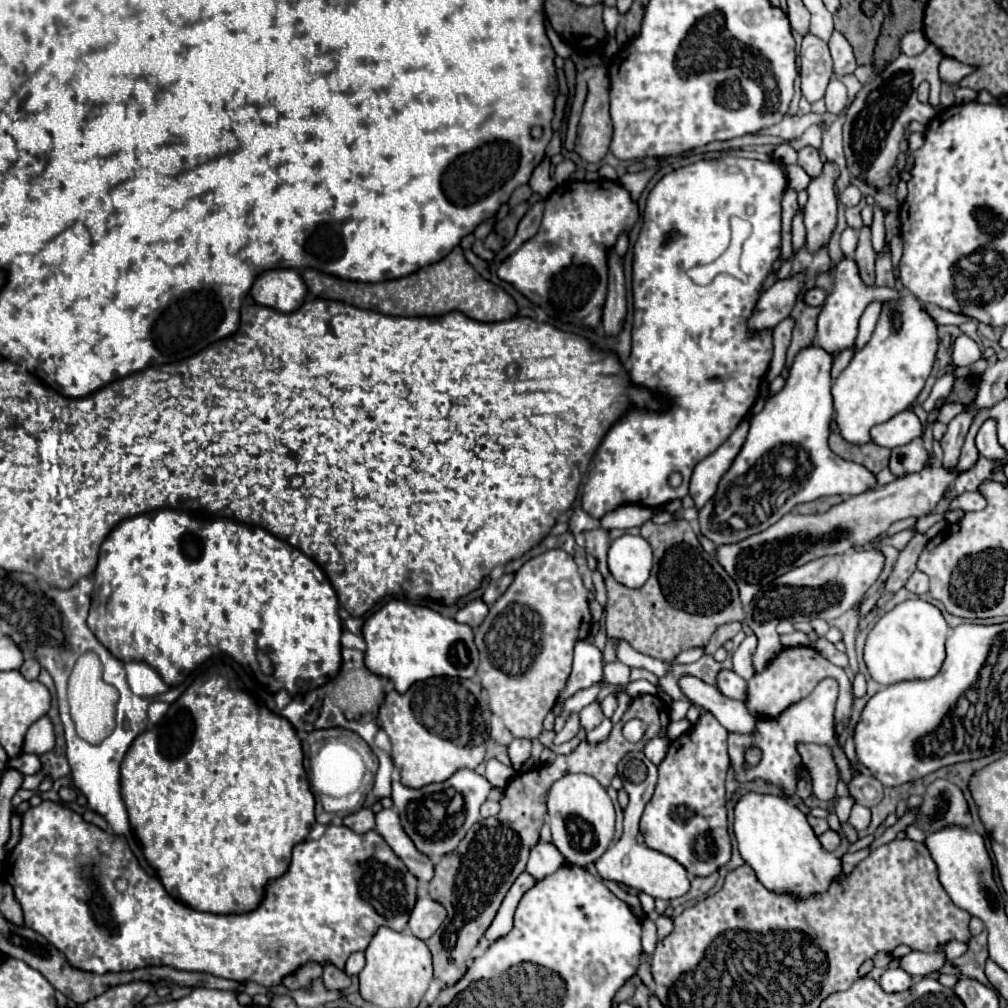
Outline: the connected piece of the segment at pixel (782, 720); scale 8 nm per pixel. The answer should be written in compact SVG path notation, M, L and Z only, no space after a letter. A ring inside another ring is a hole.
M825 678L815 686L815 690L807 698L791 704L777 718L757 718L753 734L735 734L735 732L729 734L729 758L731 758L733 772L735 772L735 780L737 782L751 782L751 780L763 778L765 782L779 786L785 792L785 796L793 796L797 792L797 784L799 784L797 770L801 770L805 766L797 746L801 742L813 742L813 744L825 744L831 748L833 760L837 762L837 768L839 768L839 780L849 784L855 776L855 766L845 756L843 746L835 736L837 688L839 686L833 678ZM745 746L759 746L763 750L763 758L761 758L759 766L755 770L749 770L749 772L741 772Z

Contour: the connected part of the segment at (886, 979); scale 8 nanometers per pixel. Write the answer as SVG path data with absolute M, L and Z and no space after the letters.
M889 968L889 970L883 972L879 984L881 984L881 988L885 992L893 994L893 992L905 992L905 990L909 990L913 980L911 980L911 976L905 970L901 970L901 968Z

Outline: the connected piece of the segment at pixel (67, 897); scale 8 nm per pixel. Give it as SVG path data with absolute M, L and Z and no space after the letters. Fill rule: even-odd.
M41 802L39 806L35 808L29 808L25 814L23 814L23 824L21 824L21 840L19 844L15 846L15 850L11 852L7 864L5 864L5 874L7 874L7 882L13 886L15 890L15 898L17 902L21 904L23 908L23 916L25 916L25 926L29 926L31 930L39 932L43 938L47 938L49 944L53 944L61 954L65 954L67 962L73 966L73 968L79 968L79 970L85 970L85 972L95 972L95 974L107 974L107 972L123 972L123 970L137 970L137 968L145 968L145 966L171 966L171 968L177 968L177 970L185 970L185 972L207 972L207 974L213 974L213 976L219 976L219 978L229 978L229 980L237 980L237 982L255 982L255 984L261 984L261 986L277 986L281 984L281 980L293 972L297 972L303 964L307 962L319 962L321 966L325 964L333 964L337 966L339 970L345 968L345 962L349 958L351 952L357 952L357 950L365 950L367 944L371 942L373 934L377 932L377 928L381 926L387 926L391 930L397 930L397 932L403 932L407 922L409 922L409 914L417 902L417 878L413 878L413 874L409 874L407 866L401 862L401 858L397 858L393 854L393 850L389 850L389 844L381 838L381 834L377 834L377 830L371 830L371 832L365 832L365 834L355 834L353 830L349 830L347 826L335 826L335 824L329 824L325 834L319 838L319 840L305 840L301 844L297 844L293 848L293 860L291 860L291 866L289 870L267 884L265 892L265 900L261 902L261 906L253 912L247 912L247 914L209 914L209 912L199 912L199 910L193 910L181 902L175 902L163 888L163 884L157 880L157 878L151 878L137 862L137 858L133 856L133 852L129 850L127 846L127 840L121 838L121 836L115 836L115 834L109 834L109 832L103 832L99 830L97 826L93 824L87 824L77 812L65 808L63 804L55 804L55 802ZM117 878L125 878L127 880L127 890L119 892L115 888L115 880Z

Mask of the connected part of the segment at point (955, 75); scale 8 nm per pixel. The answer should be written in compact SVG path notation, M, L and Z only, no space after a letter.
M945 56L939 64L939 76L943 82L949 82L949 84L957 84L961 82L965 76L969 76L971 72L975 72L977 68L975 66L969 66L969 64L963 64L951 56Z

